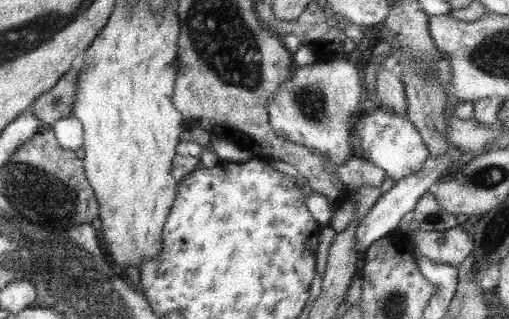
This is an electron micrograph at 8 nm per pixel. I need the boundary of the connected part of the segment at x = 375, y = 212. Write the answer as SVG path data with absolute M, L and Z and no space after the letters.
M453 148L449 150L447 154L439 156L439 158L427 157L419 172L403 177L395 182L391 189L385 191L383 195L380 195L377 201L373 203L373 207L369 209L369 213L365 213L365 217L356 225L354 233L355 251L358 253L364 252L369 245L377 241L377 239L381 239L388 231L397 229L397 223L399 223L400 219L406 213L413 210L415 203L419 201L421 195L423 195L425 191L429 191L437 179L451 172L456 165L460 164L465 159L466 157L463 153Z

